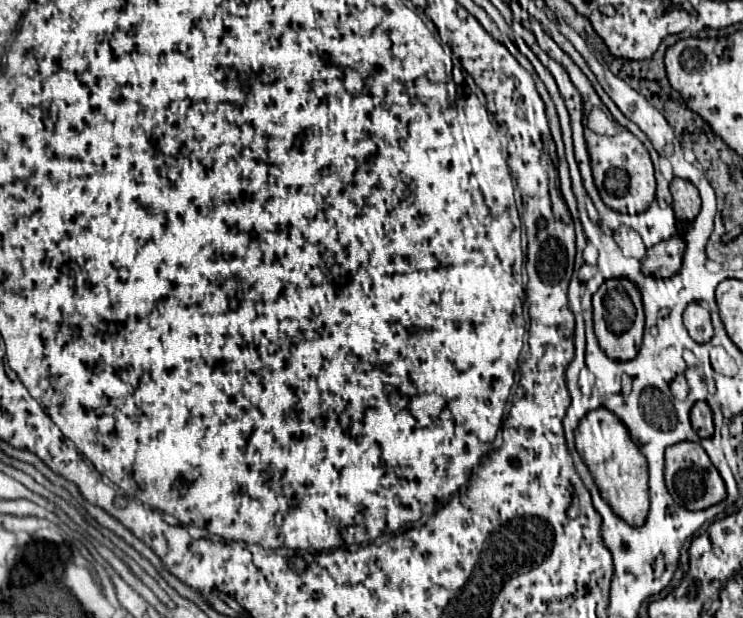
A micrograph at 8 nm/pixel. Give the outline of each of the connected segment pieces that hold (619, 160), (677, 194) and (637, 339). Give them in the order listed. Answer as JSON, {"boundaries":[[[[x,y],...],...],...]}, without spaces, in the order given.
{"boundaries":[[[[617,127],[617,133],[613,137],[595,135],[591,131],[585,131],[585,141],[589,149],[593,179],[599,189],[599,195],[603,203],[619,213],[643,213],[651,201],[655,199],[655,177],[653,177],[653,163],[649,157],[649,151],[643,147],[643,143],[629,133],[625,127]]],[[[673,179],[671,181],[671,193],[673,193],[673,211],[675,217],[679,219],[679,229],[683,221],[693,221],[701,209],[701,199],[693,183],[683,181],[683,179]]],[[[607,281],[595,295],[593,295],[593,323],[597,341],[605,355],[613,361],[631,361],[641,347],[643,337],[643,305],[637,287],[631,281]]]]}

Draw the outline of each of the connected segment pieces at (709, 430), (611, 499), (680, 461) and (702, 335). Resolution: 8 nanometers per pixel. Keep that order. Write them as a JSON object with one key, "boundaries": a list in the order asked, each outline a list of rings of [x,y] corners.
{"boundaries":[[[[697,401],[691,409],[691,423],[699,437],[711,437],[713,435],[713,413],[705,401]]],[[[599,407],[587,413],[575,429],[575,447],[585,465],[589,467],[603,501],[621,517],[627,525],[645,525],[649,511],[649,487],[647,487],[647,461],[629,437],[625,425],[607,409]]],[[[693,441],[675,443],[665,451],[665,483],[673,501],[691,511],[707,509],[711,505],[721,503],[727,497],[727,489],[719,471],[707,457],[705,449]]],[[[689,303],[683,313],[683,321],[685,321],[685,327],[693,341],[697,341],[697,343],[711,341],[711,337],[713,337],[711,317],[709,317],[709,311],[701,303]]]]}

